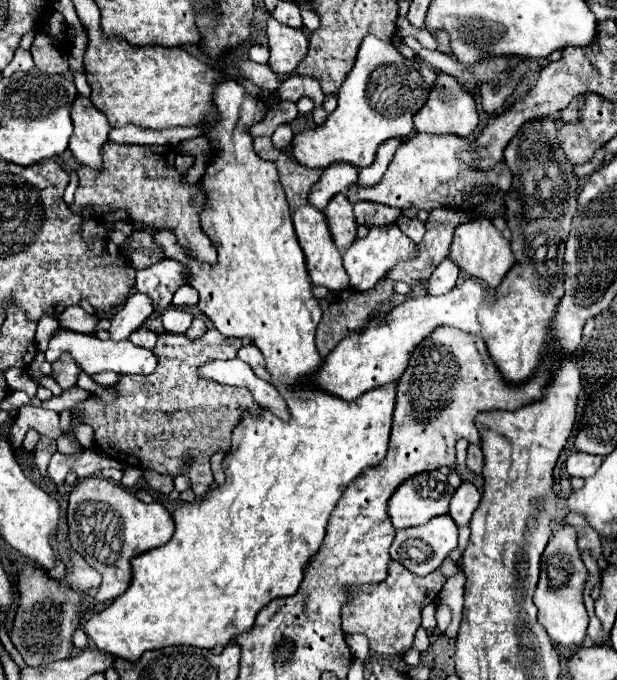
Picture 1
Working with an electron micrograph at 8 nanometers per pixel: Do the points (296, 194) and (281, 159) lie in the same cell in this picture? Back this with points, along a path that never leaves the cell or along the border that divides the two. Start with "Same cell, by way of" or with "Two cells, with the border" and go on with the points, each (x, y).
Same cell, by way of (295, 174)

